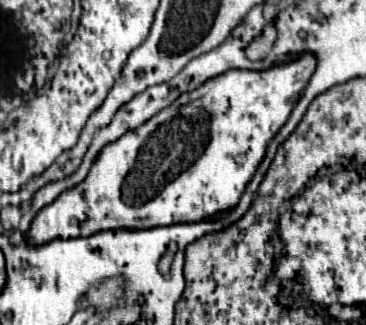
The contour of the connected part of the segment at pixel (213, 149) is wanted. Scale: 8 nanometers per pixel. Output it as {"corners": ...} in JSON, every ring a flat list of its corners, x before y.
{"corners":[[301,53,263,71,229,69,213,79,207,79,197,89,179,95,151,121,107,145,95,159,83,183,61,193,45,207,47,213,41,209,31,223,29,243,39,245,53,241,55,237,91,237,93,233,109,229,153,229,175,223,199,223,229,213,237,207,247,183,263,161,269,141,289,119,301,91,307,87,315,71,315,65,317,59,313,53]]}

